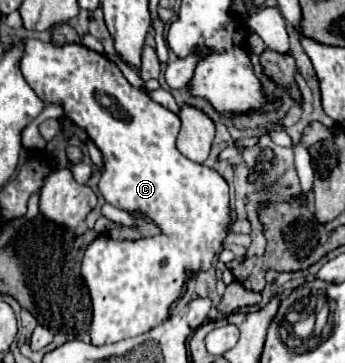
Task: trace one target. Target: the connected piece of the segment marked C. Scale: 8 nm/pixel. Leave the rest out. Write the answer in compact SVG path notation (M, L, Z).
M24 39L24 45L26 53L20 61L20 69L28 85L46 103L62 101L66 117L88 131L90 139L100 149L104 157L104 171L98 183L100 195L106 199L106 203L124 209L132 217L134 213L146 215L158 227L156 235L142 237L138 241L114 241L102 233L86 247L82 259L82 277L92 297L92 343L106 345L142 335L170 315L170 305L178 299L184 283L198 271L208 271L214 257L220 253L222 241L230 227L228 183L216 169L194 163L176 149L180 117L152 101L144 91L132 87L116 63L84 45L74 43L56 47L48 41Z

